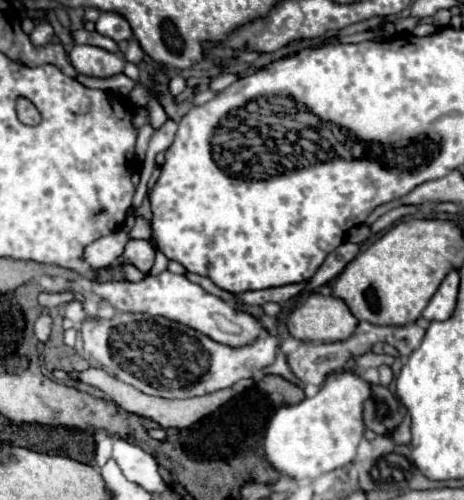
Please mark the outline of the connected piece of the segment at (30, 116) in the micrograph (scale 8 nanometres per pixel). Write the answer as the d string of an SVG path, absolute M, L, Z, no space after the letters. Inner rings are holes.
M19 97L17 99L17 117L21 123L25 125L37 125L41 121L41 115L39 111L33 107L33 103L25 97Z

